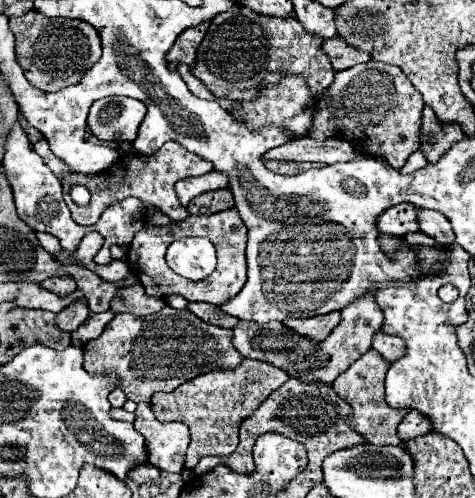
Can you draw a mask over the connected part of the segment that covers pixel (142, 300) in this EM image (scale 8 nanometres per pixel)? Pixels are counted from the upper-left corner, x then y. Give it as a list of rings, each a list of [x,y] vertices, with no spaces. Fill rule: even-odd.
[[[140,282],[136,286],[130,286],[130,288],[120,288],[120,292],[118,292],[112,302],[110,309],[114,313],[130,312],[134,316],[154,314],[154,312],[162,310],[162,306],[166,304],[162,298],[148,296]]]

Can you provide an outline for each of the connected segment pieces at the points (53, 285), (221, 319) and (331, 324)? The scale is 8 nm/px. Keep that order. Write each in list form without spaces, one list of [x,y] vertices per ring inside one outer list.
[[[68,276],[46,278],[44,282],[40,282],[40,286],[44,286],[44,288],[50,290],[50,292],[56,292],[56,294],[60,294],[60,296],[66,296],[66,294],[70,294],[70,292],[76,290],[76,282],[74,282],[72,278],[68,278]]]
[[[190,302],[188,304],[188,310],[192,314],[196,314],[200,320],[204,320],[208,324],[214,324],[214,326],[220,326],[220,328],[234,328],[238,324],[238,320],[234,316],[228,316],[228,314],[220,312],[220,308],[214,306],[214,304]]]
[[[330,312],[314,318],[302,318],[302,320],[284,320],[284,326],[292,328],[292,332],[300,332],[302,336],[308,336],[310,340],[322,342],[340,322],[340,312]]]

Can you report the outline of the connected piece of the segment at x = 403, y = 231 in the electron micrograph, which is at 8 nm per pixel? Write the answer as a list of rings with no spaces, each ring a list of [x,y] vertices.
[[[398,204],[394,208],[388,208],[378,218],[378,230],[390,236],[404,238],[410,232],[418,232],[418,208],[412,204]]]

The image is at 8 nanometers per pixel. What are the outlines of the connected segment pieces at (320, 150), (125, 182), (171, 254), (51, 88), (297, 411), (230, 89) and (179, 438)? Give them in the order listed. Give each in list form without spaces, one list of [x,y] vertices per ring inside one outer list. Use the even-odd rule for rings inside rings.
[[[308,136],[296,138],[284,146],[268,150],[262,160],[294,160],[294,162],[318,162],[318,164],[336,164],[350,162],[360,158],[348,140],[330,138],[324,142],[310,140]]]
[[[40,140],[38,144],[34,144],[34,150],[42,156],[44,164],[60,178],[62,182],[62,188],[64,188],[64,200],[72,212],[72,218],[76,224],[80,226],[92,226],[96,224],[96,220],[100,218],[100,214],[114,202],[118,200],[124,200],[128,196],[136,196],[140,198],[146,206],[154,206],[158,208],[160,212],[164,212],[166,216],[170,216],[174,222],[180,222],[184,220],[190,212],[178,202],[178,196],[174,192],[174,184],[182,178],[188,178],[188,176],[200,176],[200,174],[206,174],[212,170],[212,164],[208,164],[206,160],[200,160],[200,156],[192,154],[192,152],[186,152],[178,142],[166,142],[156,154],[152,156],[142,156],[142,154],[128,154],[128,156],[120,156],[120,160],[106,172],[102,174],[96,174],[96,176],[86,176],[86,174],[76,174],[72,172],[60,158],[56,158],[48,146],[46,140]],[[76,184],[82,184],[90,190],[92,198],[90,198],[90,204],[88,206],[78,206],[72,202],[70,198],[70,188],[76,186]]]
[[[180,238],[168,248],[166,262],[182,278],[200,282],[214,272],[217,264],[216,250],[207,238]]]
[[[36,10],[10,18],[10,30],[16,36],[16,58],[28,82],[44,92],[58,92],[78,84],[80,78],[100,58],[100,36],[88,22],[68,18],[48,18]]]
[[[290,378],[284,386],[274,390],[260,406],[258,410],[248,416],[242,426],[240,426],[240,444],[230,456],[212,456],[212,458],[202,458],[198,466],[194,468],[194,474],[206,474],[218,464],[230,466],[234,472],[240,474],[250,474],[254,470],[254,460],[252,460],[252,448],[258,436],[266,432],[280,432],[292,440],[298,440],[306,446],[308,450],[308,468],[300,472],[294,480],[322,480],[322,460],[342,448],[350,448],[354,444],[364,444],[364,438],[358,436],[350,426],[348,426],[348,416],[350,416],[350,406],[338,398],[338,394],[332,390],[332,386],[324,384],[306,384],[298,378]]]
[[[234,6],[214,16],[214,24],[210,24],[198,48],[192,74],[200,78],[214,96],[228,100],[254,100],[260,90],[278,84],[284,76],[304,76],[312,96],[320,100],[320,92],[334,80],[332,64],[322,52],[322,38],[308,34],[294,18],[268,18],[246,6]]]
[[[140,402],[136,408],[134,428],[144,434],[148,460],[152,466],[164,472],[182,472],[184,454],[190,442],[188,428],[182,422],[162,424],[154,418],[150,404]]]

